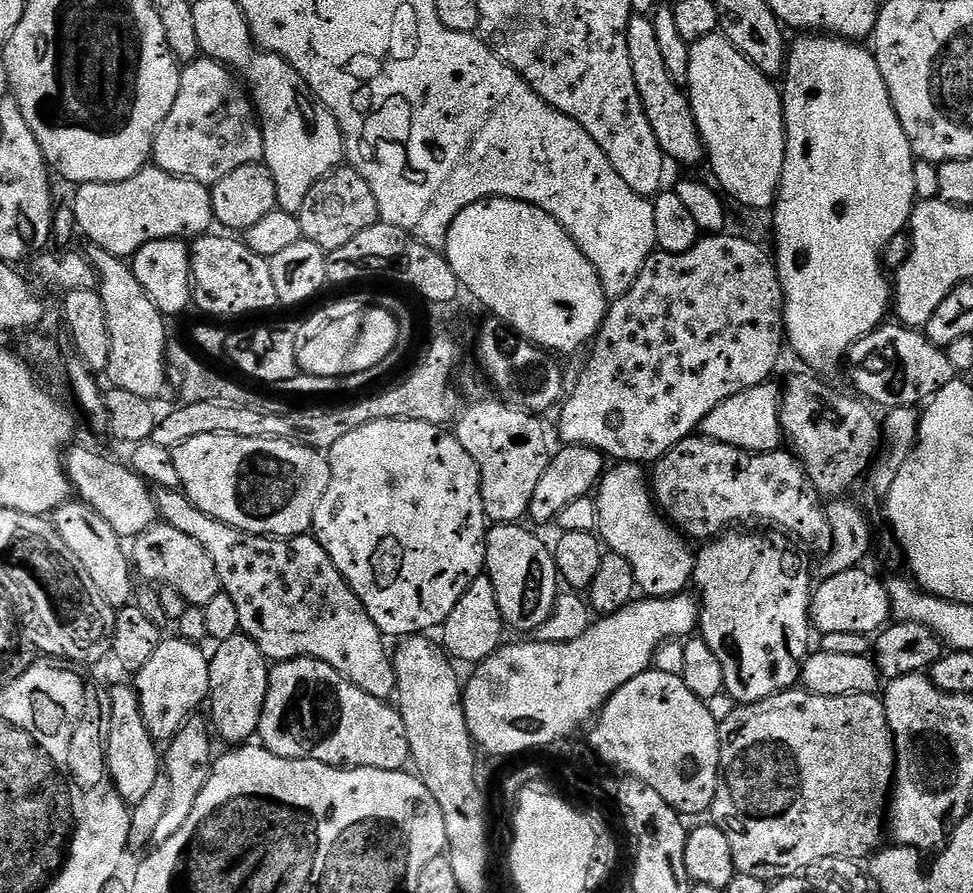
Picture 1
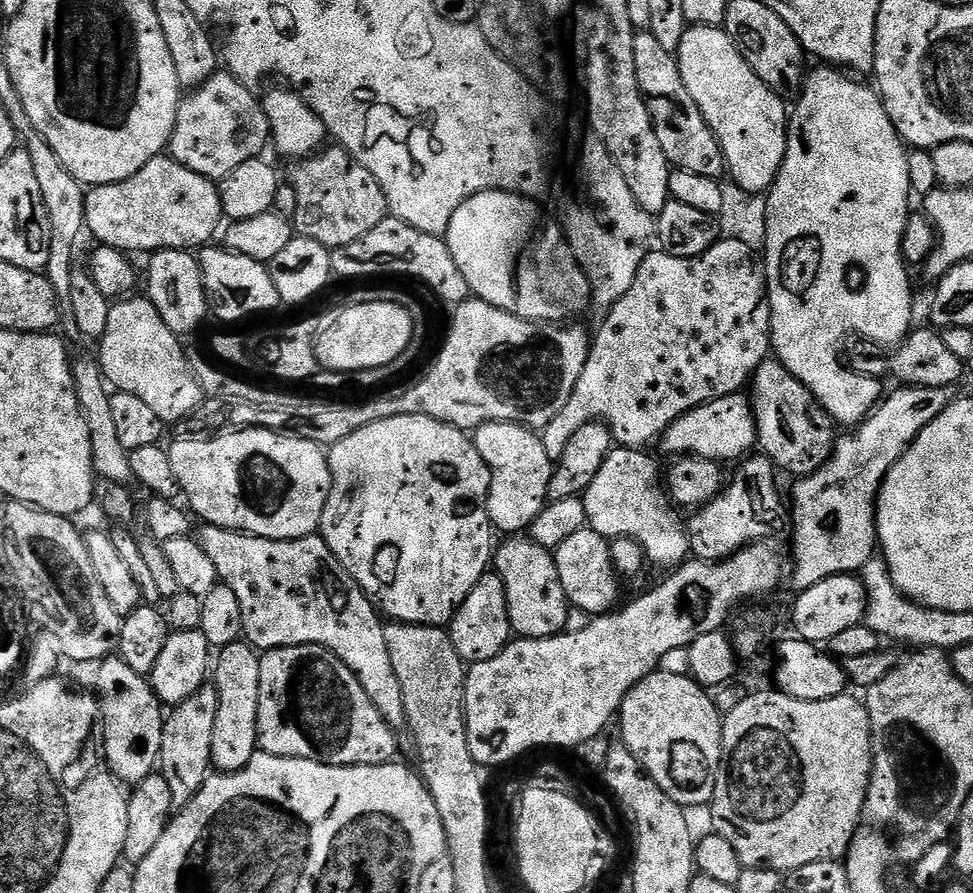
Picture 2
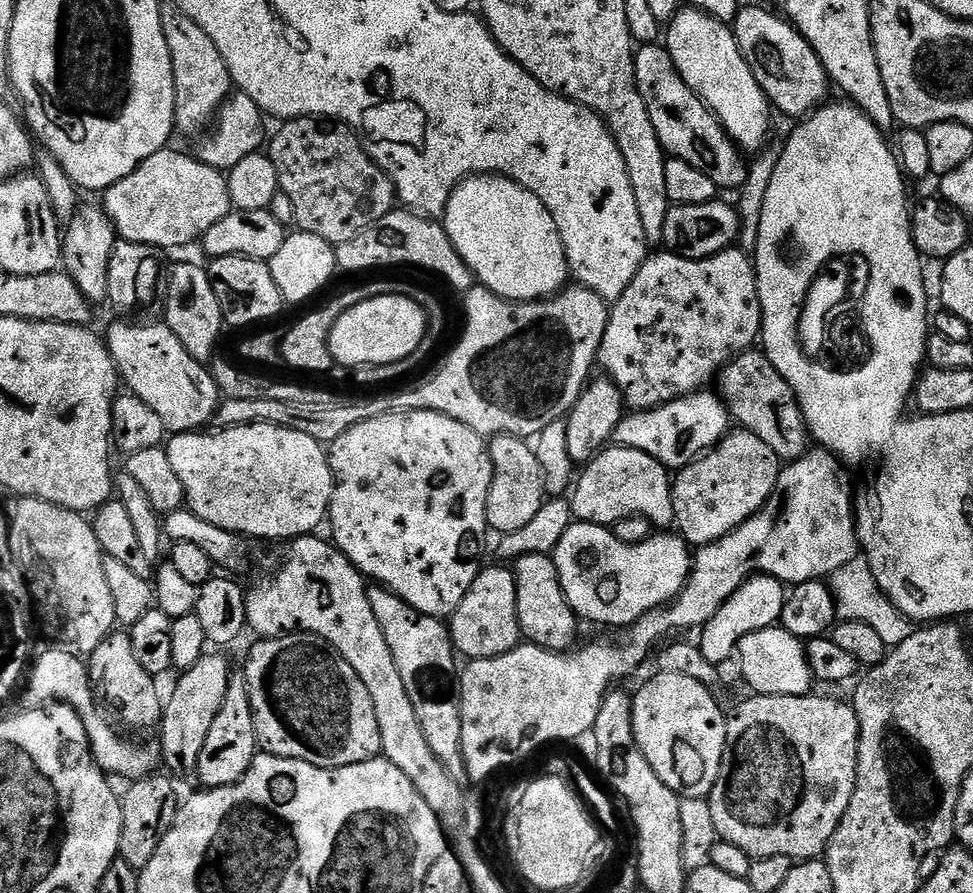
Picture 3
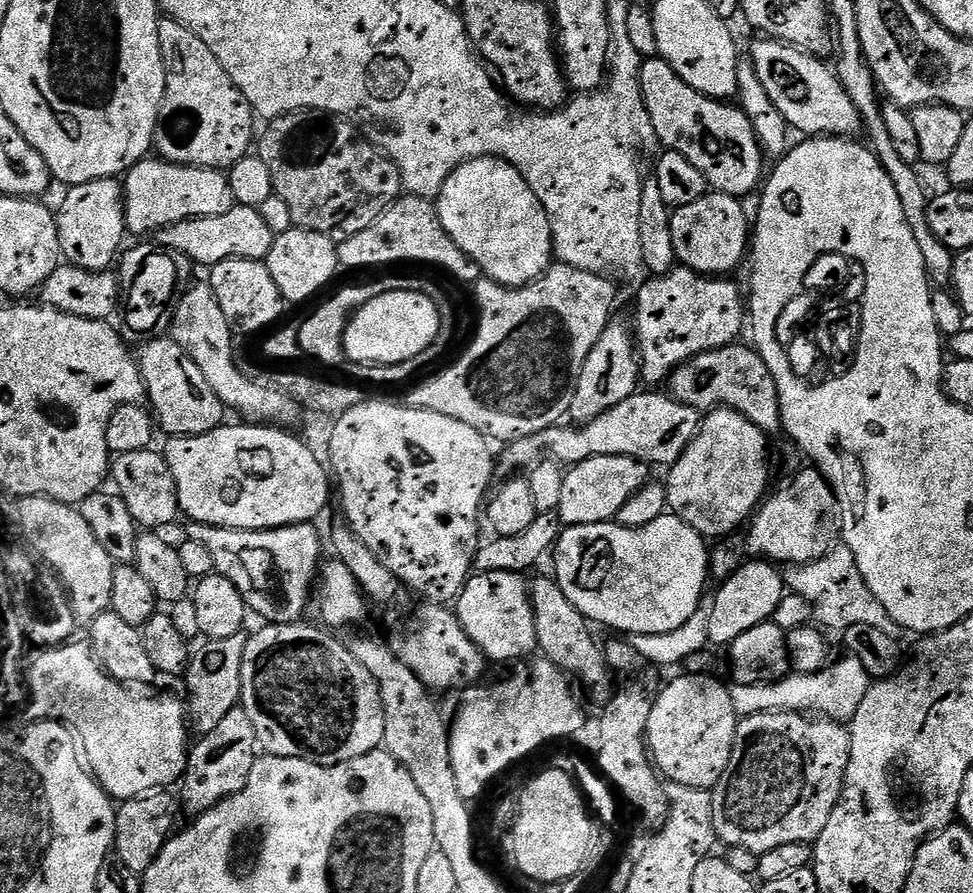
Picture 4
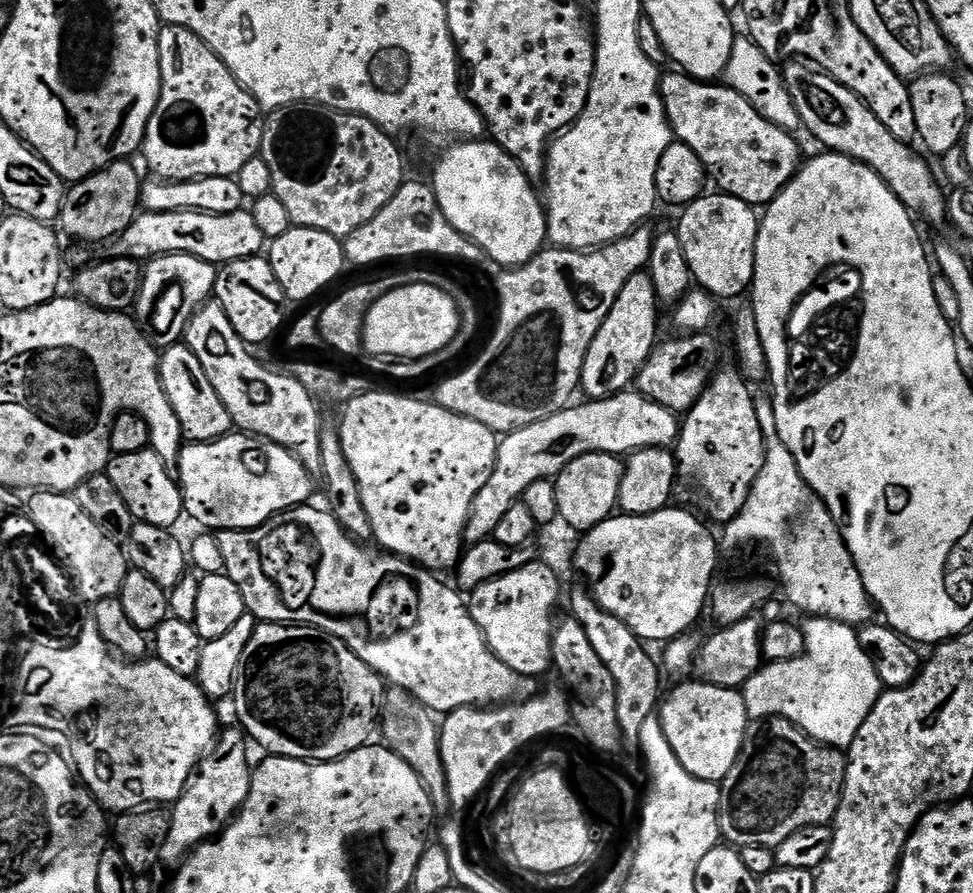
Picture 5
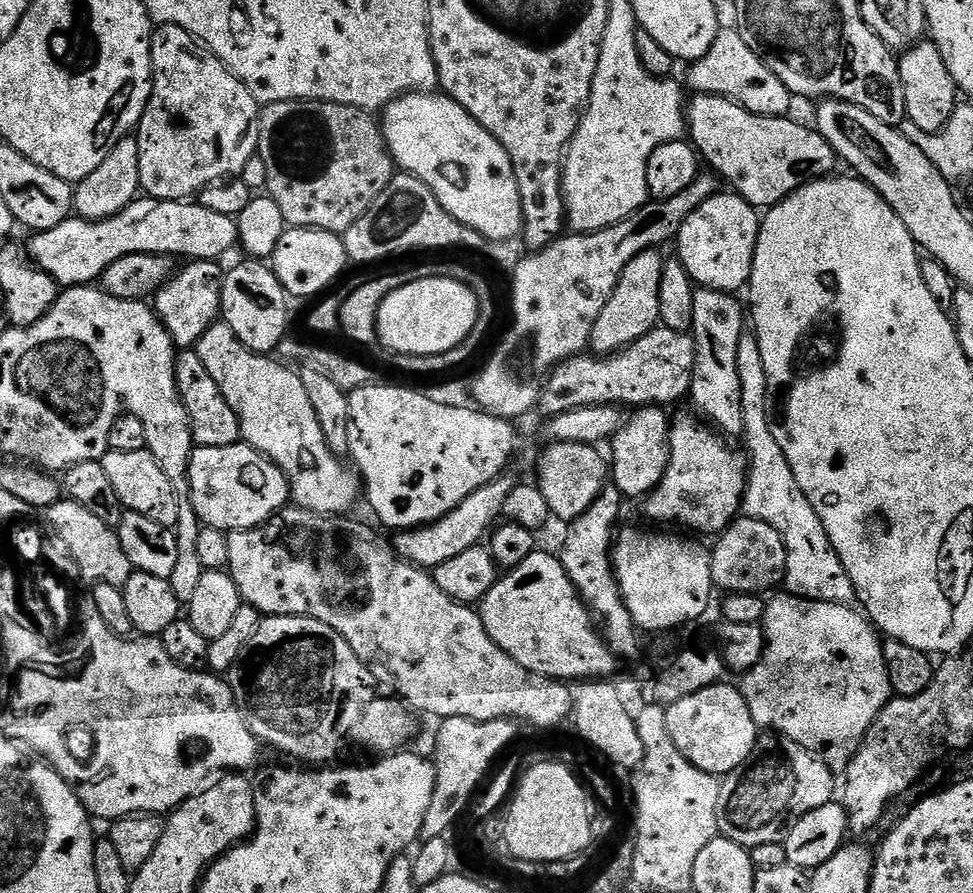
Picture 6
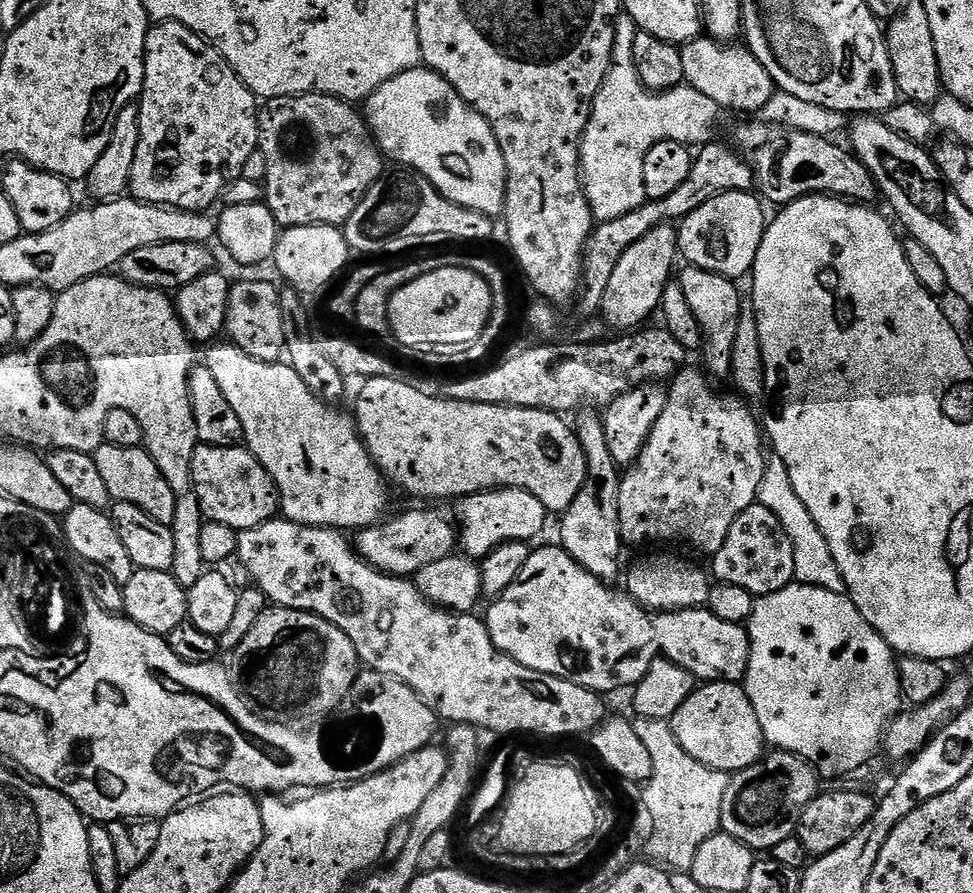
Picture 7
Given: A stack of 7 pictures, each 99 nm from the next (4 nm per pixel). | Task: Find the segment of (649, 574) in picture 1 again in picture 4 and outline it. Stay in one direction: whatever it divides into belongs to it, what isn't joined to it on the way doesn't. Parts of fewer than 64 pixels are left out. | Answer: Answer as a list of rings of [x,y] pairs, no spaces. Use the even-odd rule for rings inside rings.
[[[629,456],[586,458],[564,473],[558,515],[565,525],[602,524],[611,521],[641,488],[649,483],[649,465]]]

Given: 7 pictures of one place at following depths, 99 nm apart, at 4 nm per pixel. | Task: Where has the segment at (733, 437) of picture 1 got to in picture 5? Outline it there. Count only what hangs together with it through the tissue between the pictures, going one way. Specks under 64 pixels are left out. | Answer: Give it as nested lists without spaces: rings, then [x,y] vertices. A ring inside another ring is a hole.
[[[625,390],[617,396],[608,396],[605,400],[588,400],[583,403],[573,403],[558,414],[550,414],[550,418],[542,418],[542,422],[522,426],[518,430],[507,433],[497,443],[496,469],[492,471],[490,478],[486,478],[486,486],[482,486],[482,490],[478,490],[474,498],[468,515],[468,525],[464,528],[463,543],[465,545],[477,544],[489,539],[494,526],[498,526],[498,521],[506,514],[506,510],[510,510],[510,506],[514,504],[521,503],[524,492],[530,490],[534,482],[552,480],[559,476],[566,465],[574,462],[574,458],[595,452],[623,457],[625,454],[631,454],[643,448],[668,448],[675,445],[676,437],[680,434],[681,421],[677,413],[666,410],[666,406],[658,406],[658,402],[646,398],[635,390]]]

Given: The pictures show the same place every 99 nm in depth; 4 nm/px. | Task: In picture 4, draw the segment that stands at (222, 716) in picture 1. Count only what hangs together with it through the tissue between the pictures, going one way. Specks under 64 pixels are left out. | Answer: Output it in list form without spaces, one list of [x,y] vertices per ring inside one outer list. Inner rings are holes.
[[[237,706],[232,708],[214,730],[203,733],[199,737],[200,741],[191,745],[188,753],[188,767],[184,769],[182,785],[184,789],[178,792],[179,799],[182,801],[182,808],[189,812],[189,817],[201,816],[206,810],[210,810],[218,802],[225,800],[227,796],[238,794],[242,786],[246,786],[246,778],[250,778],[250,770],[254,766],[258,755],[258,745],[254,726],[250,726],[250,718],[246,718],[243,708]]]

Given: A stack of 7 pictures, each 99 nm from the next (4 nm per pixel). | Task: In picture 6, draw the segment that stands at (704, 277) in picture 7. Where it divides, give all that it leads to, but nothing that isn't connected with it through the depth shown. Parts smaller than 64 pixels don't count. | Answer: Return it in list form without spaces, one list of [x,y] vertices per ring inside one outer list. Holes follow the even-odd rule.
[[[697,287],[692,297],[694,314],[690,335],[696,343],[696,369],[690,401],[692,400],[693,406],[697,408],[695,411],[713,429],[719,430],[728,438],[736,435],[739,437],[744,431],[744,418],[742,382],[738,379],[738,342],[746,331],[745,305],[740,305],[733,293],[719,292],[713,288]]]

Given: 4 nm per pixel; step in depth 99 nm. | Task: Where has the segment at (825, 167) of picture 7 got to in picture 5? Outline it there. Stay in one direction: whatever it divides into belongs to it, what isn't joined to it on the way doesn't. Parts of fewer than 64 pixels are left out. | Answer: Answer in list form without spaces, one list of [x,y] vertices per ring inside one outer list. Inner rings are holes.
[[[672,70],[669,76],[661,75],[660,97],[673,137],[698,154],[711,183],[713,180],[723,195],[753,206],[767,206],[800,171],[802,159],[796,136],[767,121],[750,101],[726,83],[693,80]]]

